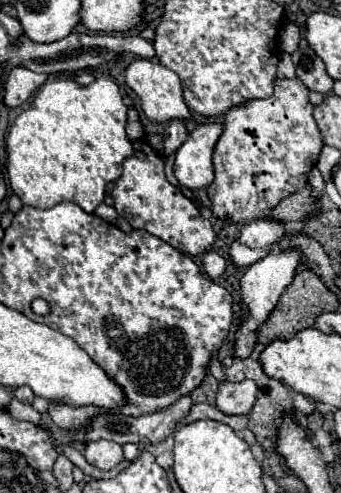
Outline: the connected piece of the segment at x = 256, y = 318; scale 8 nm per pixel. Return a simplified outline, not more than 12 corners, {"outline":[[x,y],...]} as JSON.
{"outline":[[297,251],[267,255],[241,279],[247,307],[235,357],[249,357],[255,331],[293,281]]}

